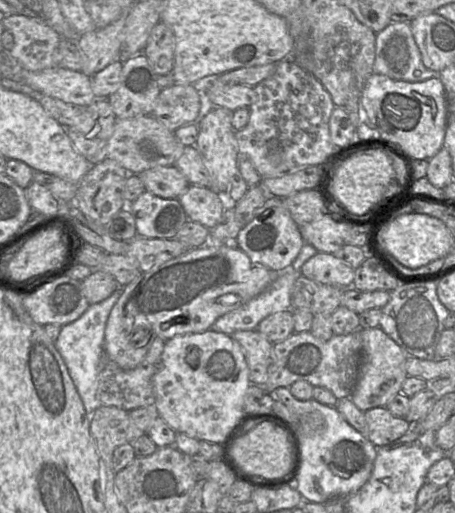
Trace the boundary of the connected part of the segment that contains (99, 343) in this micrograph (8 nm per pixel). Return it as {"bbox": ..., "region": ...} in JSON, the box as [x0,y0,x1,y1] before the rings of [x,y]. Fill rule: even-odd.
{"bbox":[54,287,121,415],"region":[[[118,287],[105,300],[91,304],[80,318],[63,325],[60,334],[54,343],[55,348],[65,362],[69,375],[82,399],[85,411],[88,415],[92,414],[101,402],[97,397],[98,387],[98,365],[104,351],[105,326],[111,309],[121,295],[121,287]]]}

